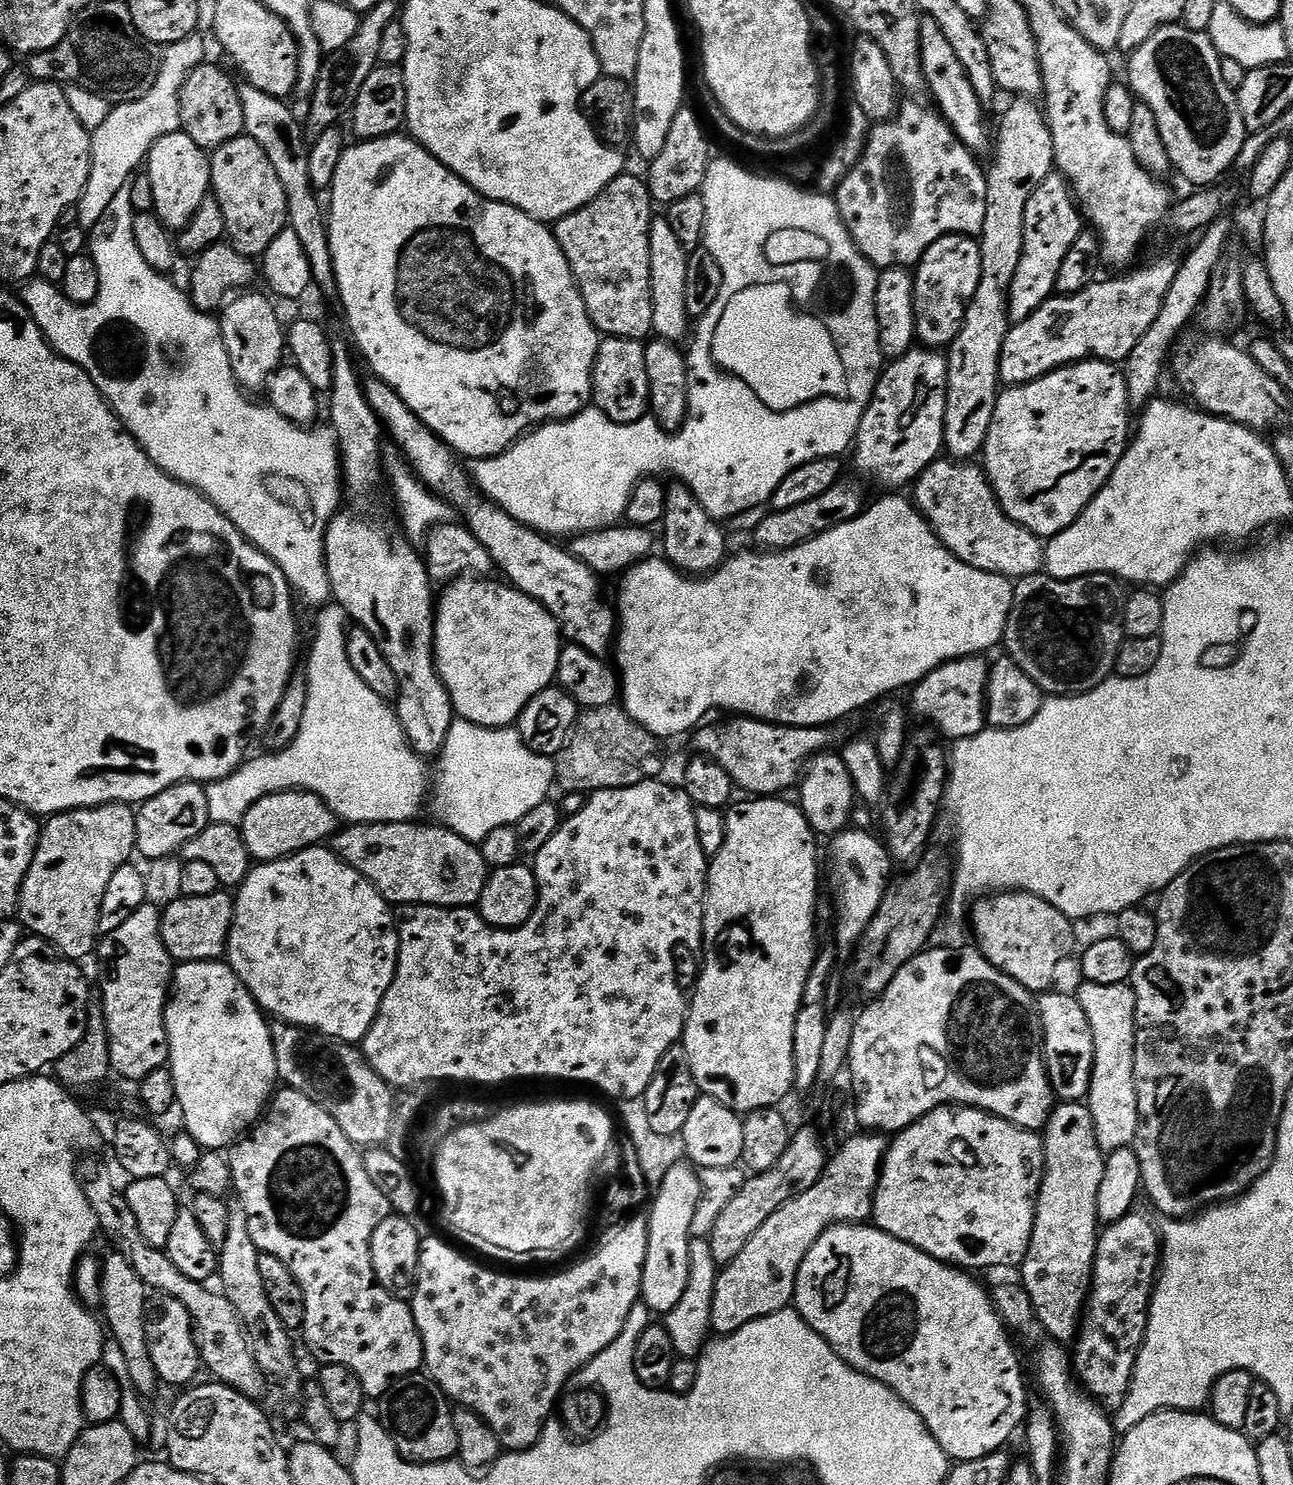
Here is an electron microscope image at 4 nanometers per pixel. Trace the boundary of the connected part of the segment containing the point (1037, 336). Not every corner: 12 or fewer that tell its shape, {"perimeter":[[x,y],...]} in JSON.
{"perimeter":[[1180,260],[1053,295],[1002,342],[1000,383],[1127,361]]}

